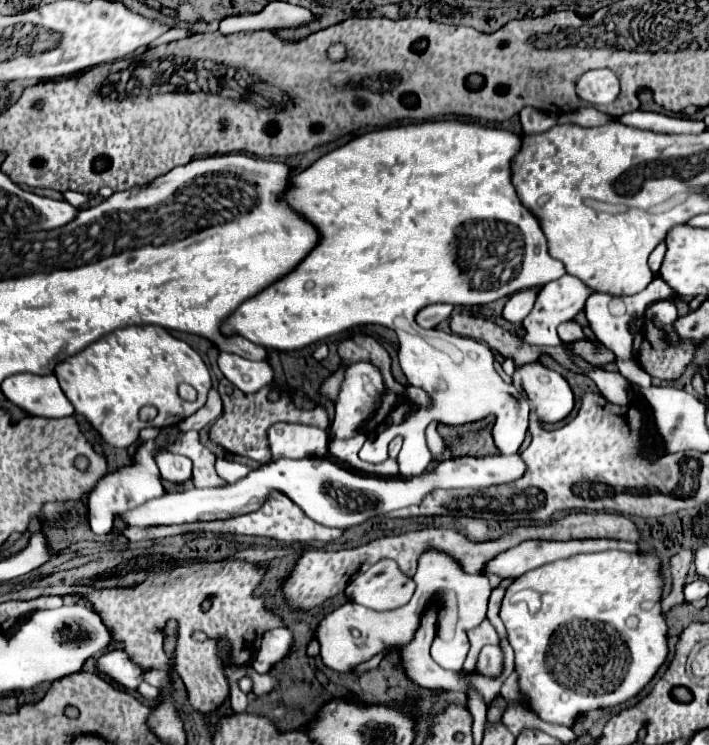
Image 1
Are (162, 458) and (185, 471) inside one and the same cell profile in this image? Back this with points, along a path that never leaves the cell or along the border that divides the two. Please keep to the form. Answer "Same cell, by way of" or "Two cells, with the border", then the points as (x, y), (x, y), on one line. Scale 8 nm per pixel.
Same cell, by way of (180, 474)

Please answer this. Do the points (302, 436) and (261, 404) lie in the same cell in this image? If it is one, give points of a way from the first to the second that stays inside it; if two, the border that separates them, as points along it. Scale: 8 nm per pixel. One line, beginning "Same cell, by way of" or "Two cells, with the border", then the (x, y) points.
Two cells, with the border (271, 459), (267, 433), (273, 425), (282, 422), (292, 424), (298, 423), (308, 426), (320, 427), (324, 430), (327, 430)

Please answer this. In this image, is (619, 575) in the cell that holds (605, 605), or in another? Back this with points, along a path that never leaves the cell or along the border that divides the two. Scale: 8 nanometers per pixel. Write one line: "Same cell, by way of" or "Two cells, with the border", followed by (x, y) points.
Same cell, by way of (612, 591)

